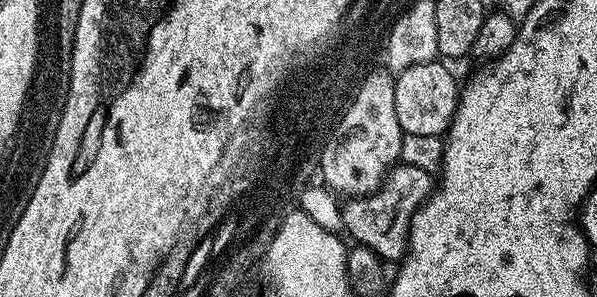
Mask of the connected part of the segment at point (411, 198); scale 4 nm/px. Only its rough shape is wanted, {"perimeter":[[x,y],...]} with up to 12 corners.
{"perimeter":[[396,163],[377,194],[342,205],[346,235],[402,261],[432,173]]}

